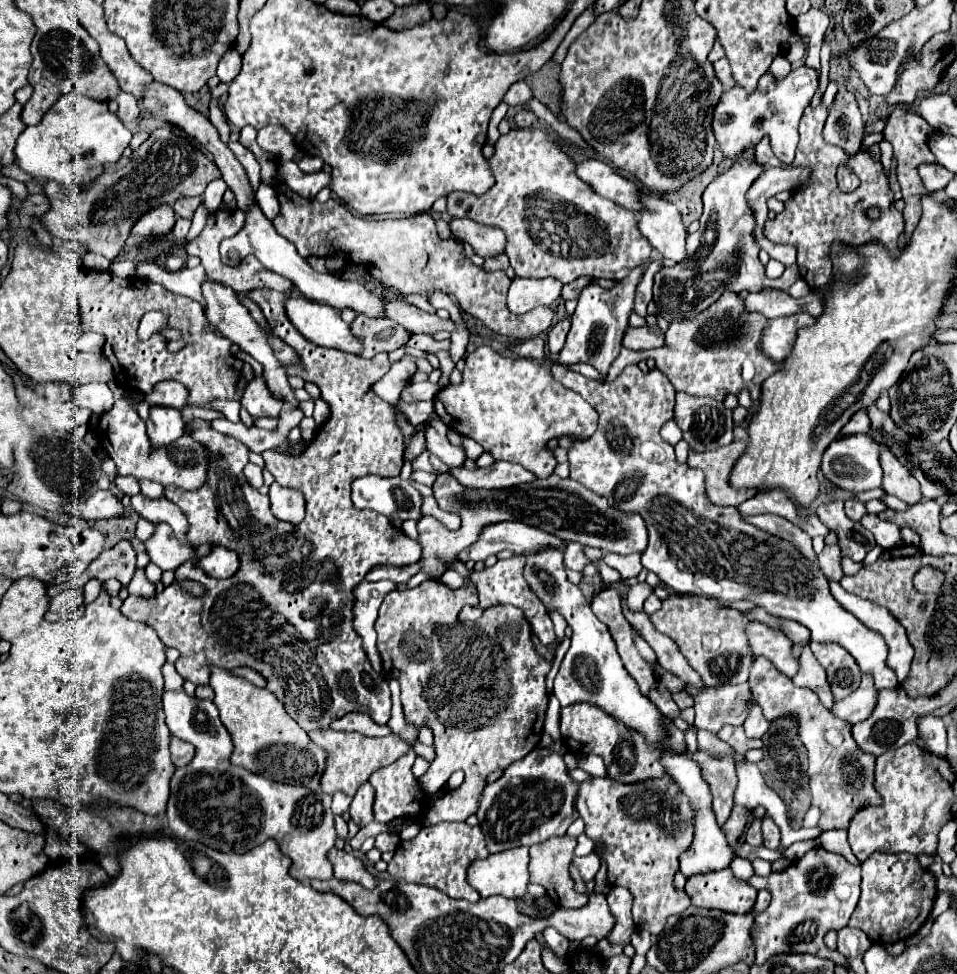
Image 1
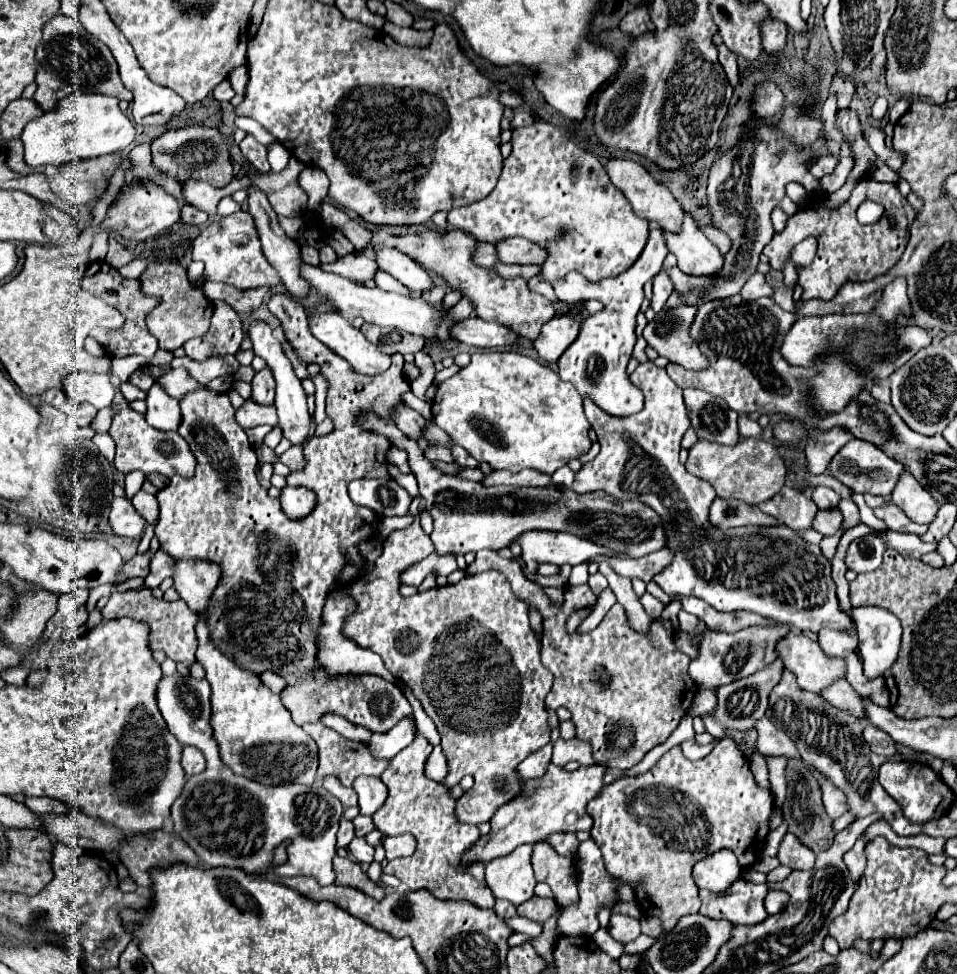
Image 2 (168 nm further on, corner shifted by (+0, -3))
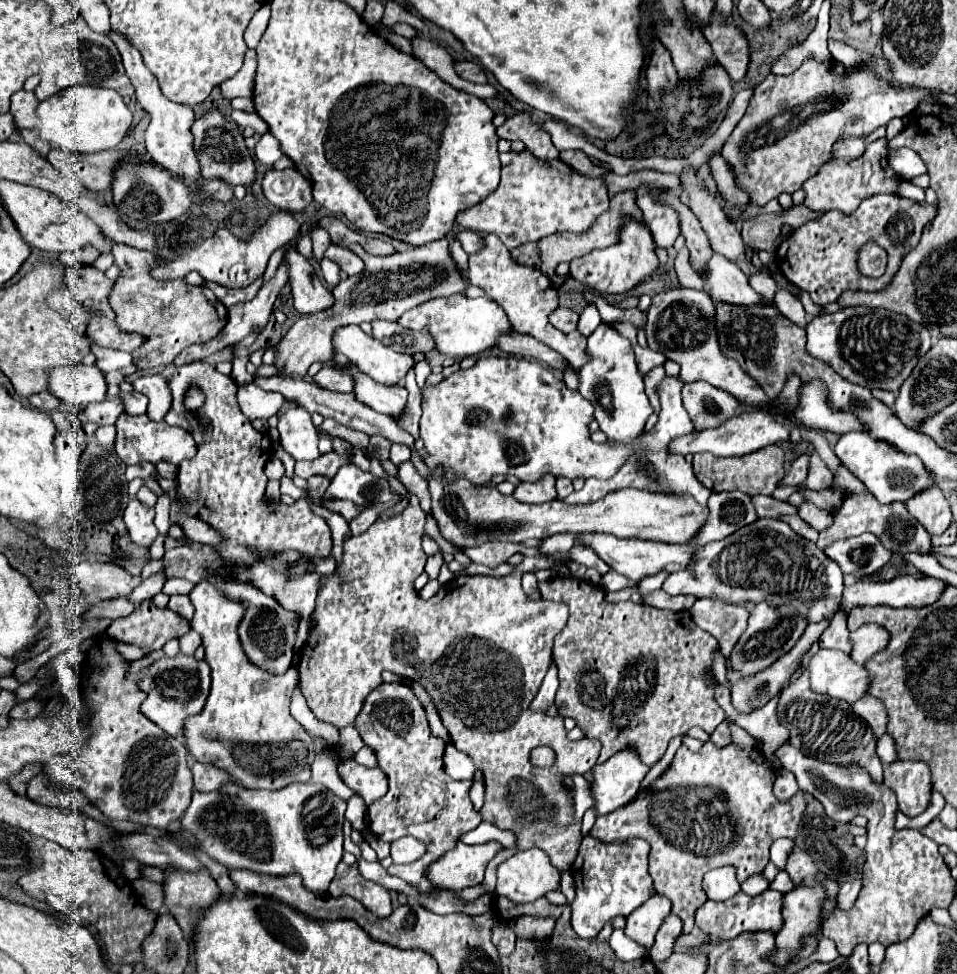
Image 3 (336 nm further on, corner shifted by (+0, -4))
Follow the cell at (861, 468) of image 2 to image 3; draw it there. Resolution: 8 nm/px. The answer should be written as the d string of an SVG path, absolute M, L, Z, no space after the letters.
M851 431L841 435L833 451L841 459L841 463L869 489L869 493L879 503L907 501L909 497L919 493L919 489L925 489L925 485L933 485L931 473L923 469L923 463L917 457L897 453L895 447L887 445L885 441L875 441L863 431Z

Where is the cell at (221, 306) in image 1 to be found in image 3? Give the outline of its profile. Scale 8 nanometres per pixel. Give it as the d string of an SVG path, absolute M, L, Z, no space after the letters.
M285 401L277 417L279 417L277 429L279 429L281 445L291 457L295 457L295 461L301 459L311 461L319 457L319 449L317 449L319 435L307 409L303 409L295 401Z

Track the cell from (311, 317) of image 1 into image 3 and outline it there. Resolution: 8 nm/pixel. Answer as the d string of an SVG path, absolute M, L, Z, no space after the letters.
M345 325L345 327L337 327L333 331L333 347L337 353L343 353L353 365L357 365L357 369L361 373L367 373L369 377L373 377L373 381L377 383L383 383L383 385L395 385L399 381L403 381L407 369L411 369L415 365L413 357L411 355L405 355L405 353L397 353L397 351L391 351L389 347L385 347L383 343L379 343L377 339L373 339L371 335L363 333L359 329L359 325Z

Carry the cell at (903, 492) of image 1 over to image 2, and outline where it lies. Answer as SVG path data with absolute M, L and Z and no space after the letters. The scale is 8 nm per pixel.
M903 474L895 486L891 500L917 524L931 524L939 512L939 502L915 480L911 474Z

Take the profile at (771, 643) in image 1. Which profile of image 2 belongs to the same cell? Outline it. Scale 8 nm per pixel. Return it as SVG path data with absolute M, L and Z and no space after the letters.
M789 634L777 644L779 658L783 658L785 668L797 676L799 688L819 694L831 682L845 678L845 660L837 656L827 656L817 642L803 634Z

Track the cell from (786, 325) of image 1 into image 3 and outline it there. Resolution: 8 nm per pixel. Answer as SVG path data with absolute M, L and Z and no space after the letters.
M847 307L841 309L833 315L817 315L813 321L807 323L807 353L815 359L821 359L827 363L835 373L839 373L843 379L855 383L855 385L865 385L869 389L885 389L885 391L899 391L899 385L911 375L911 369L915 367L915 361L923 353L931 349L931 335L929 331L899 315L899 313L887 313L885 309L867 309L867 307Z

